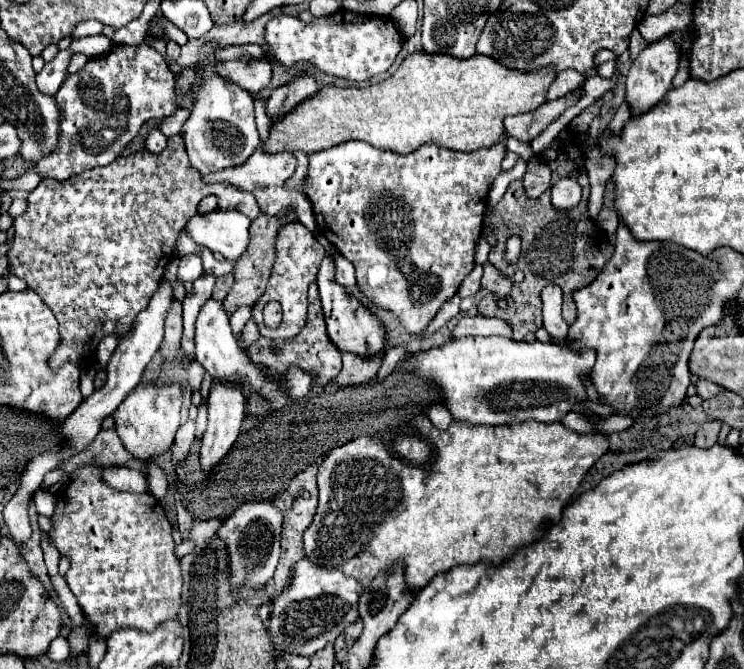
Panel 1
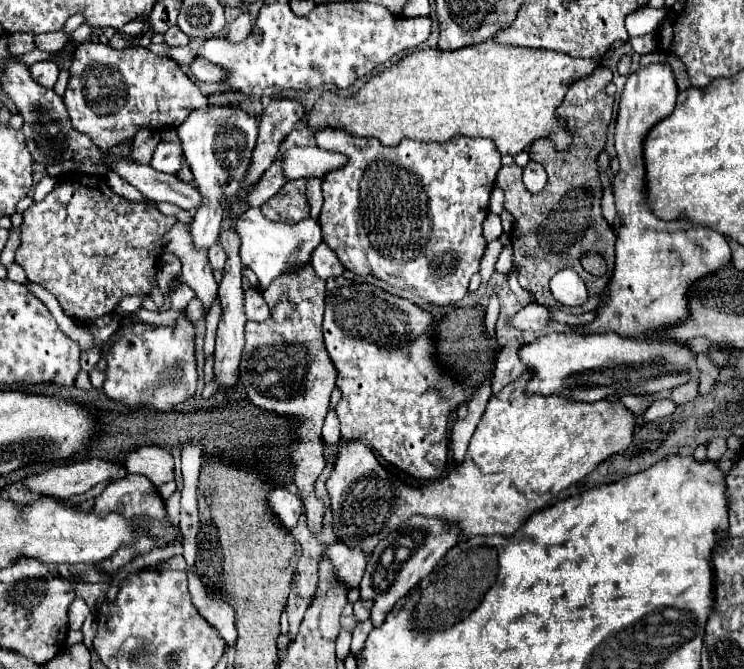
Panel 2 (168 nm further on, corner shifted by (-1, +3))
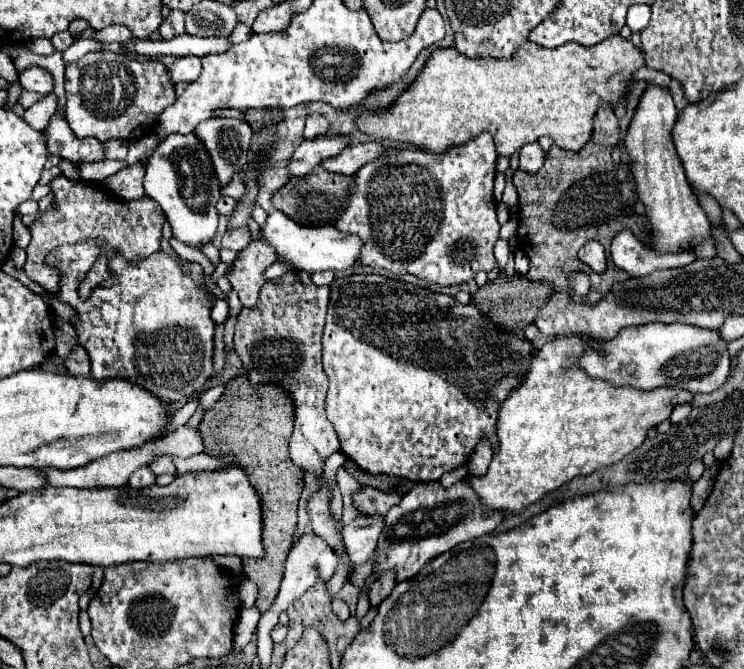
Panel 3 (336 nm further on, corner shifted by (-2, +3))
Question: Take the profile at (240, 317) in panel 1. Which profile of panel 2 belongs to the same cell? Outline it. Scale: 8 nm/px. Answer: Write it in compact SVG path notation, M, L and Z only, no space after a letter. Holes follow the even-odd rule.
M250 208L242 216L234 220L234 232L240 236L240 258L242 264L254 270L258 276L258 292L264 294L266 288L272 284L272 280L286 272L288 266L294 264L306 264L316 250L316 246L322 242L322 234L318 228L318 220L308 218L294 226L282 224L282 222L270 222L262 216L260 208Z

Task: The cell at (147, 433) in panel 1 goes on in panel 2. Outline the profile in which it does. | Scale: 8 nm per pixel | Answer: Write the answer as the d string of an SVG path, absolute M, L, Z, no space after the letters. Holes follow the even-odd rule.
M128 316L122 318L124 334L120 342L106 354L106 382L104 392L112 402L120 402L128 408L148 406L158 412L172 412L180 402L196 392L198 372L194 364L194 324L184 316L176 328L128 324Z

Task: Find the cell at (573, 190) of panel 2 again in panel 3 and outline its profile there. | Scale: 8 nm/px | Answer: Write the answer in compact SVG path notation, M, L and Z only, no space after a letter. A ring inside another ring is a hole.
M603 106L599 108L599 112L595 114L595 130L591 140L581 148L581 152L567 152L561 150L557 146L551 148L549 158L545 160L543 168L537 174L529 174L523 170L517 170L513 176L513 182L517 186L519 192L519 230L517 230L517 246L527 254L529 258L529 272L527 278L535 280L535 282L549 282L555 286L555 290L563 290L569 288L569 276L575 272L587 272L589 280L591 280L591 298L587 298L587 302L591 304L593 300L601 300L601 296L607 292L607 288L611 288L613 282L627 278L621 270L617 270L617 266L611 262L609 258L609 246L611 240L615 238L615 234L619 234L621 230L631 230L637 238L647 240L649 230L645 228L643 222L643 214L635 214L635 208L639 204L637 200L637 186L635 180L631 180L631 168L629 164L615 164L611 158L611 150L613 146L619 142L619 122L617 116L613 114L611 106ZM589 240L597 240L605 246L607 252L607 270L605 274L595 274L589 266L585 266L579 258L577 258L577 250L589 242Z

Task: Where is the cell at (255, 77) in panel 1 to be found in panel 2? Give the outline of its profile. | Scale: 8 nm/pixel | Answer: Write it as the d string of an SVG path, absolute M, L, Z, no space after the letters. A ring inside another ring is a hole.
M196 58L194 64L190 66L192 74L196 80L200 82L224 82L226 76L228 76L228 70L208 62L208 60L202 60L202 58Z

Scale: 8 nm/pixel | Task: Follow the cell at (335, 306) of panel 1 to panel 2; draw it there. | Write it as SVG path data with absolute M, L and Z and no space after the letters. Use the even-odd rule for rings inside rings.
M328 278L326 280L326 312L324 312L324 344L326 344L326 350L338 370L338 386L342 388L342 400L340 404L336 406L336 412L338 412L338 420L340 420L340 430L342 430L342 438L344 440L360 440L364 444L368 444L372 450L376 450L386 462L398 466L400 470L416 476L416 478L438 478L442 476L442 472L446 470L446 464L448 464L448 416L450 412L458 406L458 404L466 404L474 394L476 390L462 390L460 384L456 384L452 380L450 374L446 374L436 362L434 362L434 340L432 340L432 330L434 330L434 318L432 314L420 310L416 304L404 300L404 298L398 298L398 296L392 296L380 288L374 288L370 284L358 284L358 286L352 286L348 282L348 286L342 286L338 284L340 280L338 278Z

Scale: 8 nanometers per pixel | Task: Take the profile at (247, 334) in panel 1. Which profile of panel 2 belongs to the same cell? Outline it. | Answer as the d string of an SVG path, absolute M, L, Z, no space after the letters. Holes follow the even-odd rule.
M250 288L244 294L244 310L246 310L248 320L264 322L268 318L268 304L264 302L264 298L258 294L256 288Z

